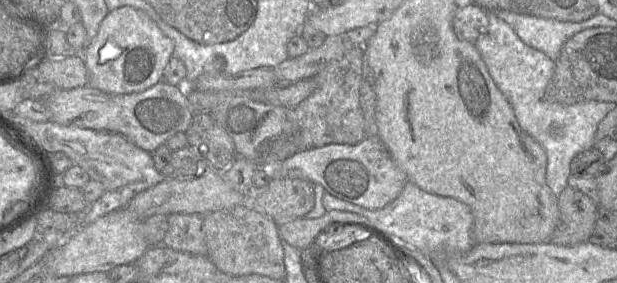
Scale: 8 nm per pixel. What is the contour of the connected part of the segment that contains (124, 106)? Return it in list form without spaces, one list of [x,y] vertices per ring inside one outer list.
[[[164,81],[150,88],[131,94],[108,94],[90,86],[78,87],[70,90],[57,90],[44,102],[50,111],[50,121],[73,128],[106,131],[123,135],[137,147],[152,152],[175,134],[185,132],[192,120],[186,90],[182,85],[173,86]]]

